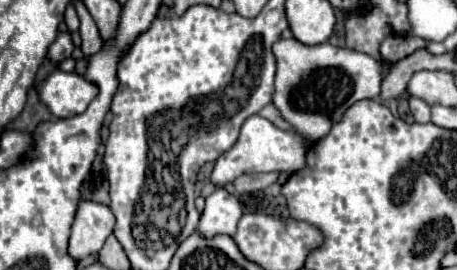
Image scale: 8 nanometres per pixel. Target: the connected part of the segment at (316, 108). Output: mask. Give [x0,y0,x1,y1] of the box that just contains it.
[273,39,389,139]

